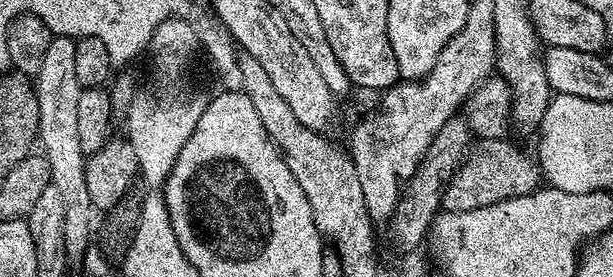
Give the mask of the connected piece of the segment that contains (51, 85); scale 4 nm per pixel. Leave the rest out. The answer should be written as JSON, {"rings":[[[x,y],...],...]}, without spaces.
{"rings":[[[57,34],[50,41],[50,49],[46,49],[42,69],[34,76],[40,125],[38,143],[44,146],[42,154],[50,165],[51,186],[56,187],[64,199],[64,255],[70,261],[82,258],[88,251],[88,242],[94,239],[94,208],[90,201],[90,189],[86,187],[84,168],[86,156],[82,141],[78,139],[78,99],[82,88],[74,69],[75,49],[76,39],[71,34]]]}

